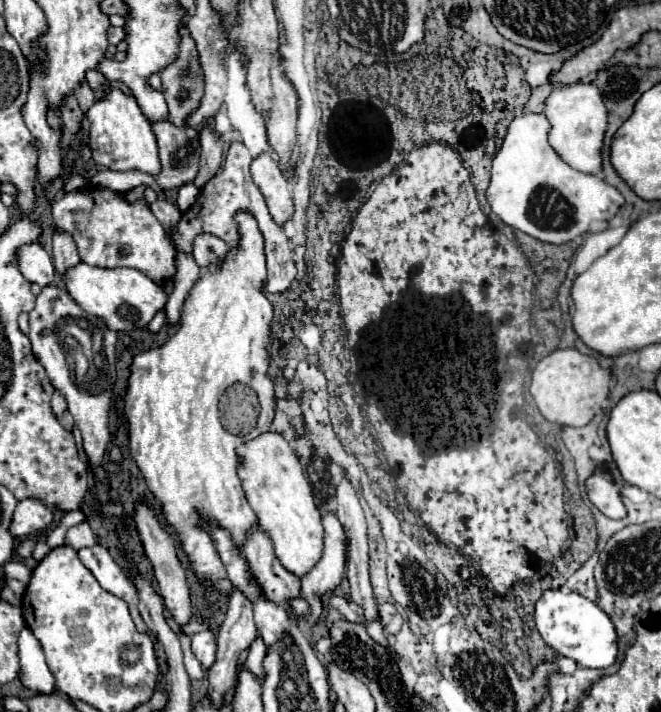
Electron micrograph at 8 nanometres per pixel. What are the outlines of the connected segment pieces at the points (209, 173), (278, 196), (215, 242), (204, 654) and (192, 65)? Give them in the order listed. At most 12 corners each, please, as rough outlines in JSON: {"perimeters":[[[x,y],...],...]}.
{"perimeters":[[[211,125],[201,129],[201,189],[219,169],[223,139]],[[273,151],[257,155],[251,177],[271,217],[293,215],[293,183]],[[195,237],[199,267],[217,267],[229,245],[219,237]],[[215,631],[195,633],[195,657],[209,669],[217,655]],[[195,41],[161,73],[169,121],[185,125],[203,97]]]}

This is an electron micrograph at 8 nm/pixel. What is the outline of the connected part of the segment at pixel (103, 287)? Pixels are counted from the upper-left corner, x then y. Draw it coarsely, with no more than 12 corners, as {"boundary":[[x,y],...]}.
{"boundary":[[77,263],[67,293],[113,331],[149,325],[161,285],[137,269]]}

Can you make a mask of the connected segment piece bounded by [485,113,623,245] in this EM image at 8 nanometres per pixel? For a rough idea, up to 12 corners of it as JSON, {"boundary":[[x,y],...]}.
{"boundary":[[543,113],[509,123],[485,195],[503,223],[561,245],[623,195],[569,167]]}

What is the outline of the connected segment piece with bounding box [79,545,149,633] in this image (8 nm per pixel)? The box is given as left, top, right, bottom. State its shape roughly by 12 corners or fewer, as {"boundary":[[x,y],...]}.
{"boundary":[[101,545],[79,551],[99,585],[121,597],[137,631],[149,633],[139,615],[131,579]]}

